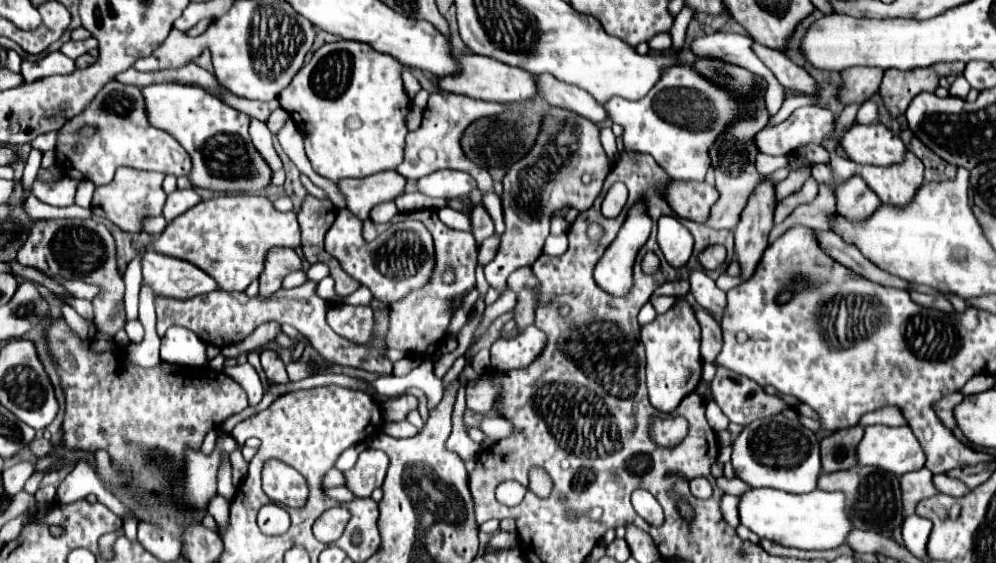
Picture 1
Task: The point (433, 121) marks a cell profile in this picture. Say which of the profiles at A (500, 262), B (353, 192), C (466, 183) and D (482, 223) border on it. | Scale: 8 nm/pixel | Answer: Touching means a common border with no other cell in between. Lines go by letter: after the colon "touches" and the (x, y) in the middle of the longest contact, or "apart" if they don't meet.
A: touches (502, 214)
B: touches (401, 174)
C: touches (452, 169)
D: touches (490, 216)

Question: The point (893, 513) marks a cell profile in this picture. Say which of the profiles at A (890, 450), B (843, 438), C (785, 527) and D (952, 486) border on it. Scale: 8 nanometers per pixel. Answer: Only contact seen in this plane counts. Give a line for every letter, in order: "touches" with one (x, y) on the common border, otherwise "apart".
A: touches (879, 467)
B: touches (839, 470)
C: touches (844, 499)
D: apart

